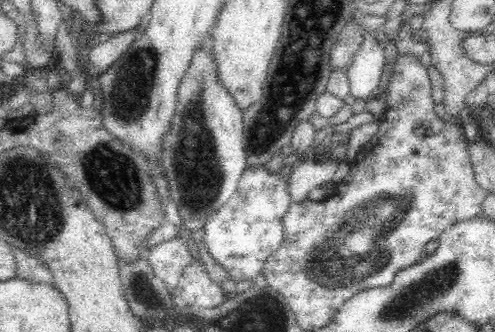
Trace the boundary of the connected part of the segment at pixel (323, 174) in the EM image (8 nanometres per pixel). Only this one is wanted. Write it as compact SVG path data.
M310 157L294 162L289 176L289 191L293 202L306 200L308 192L313 188L330 185L337 166L337 161L323 163Z

